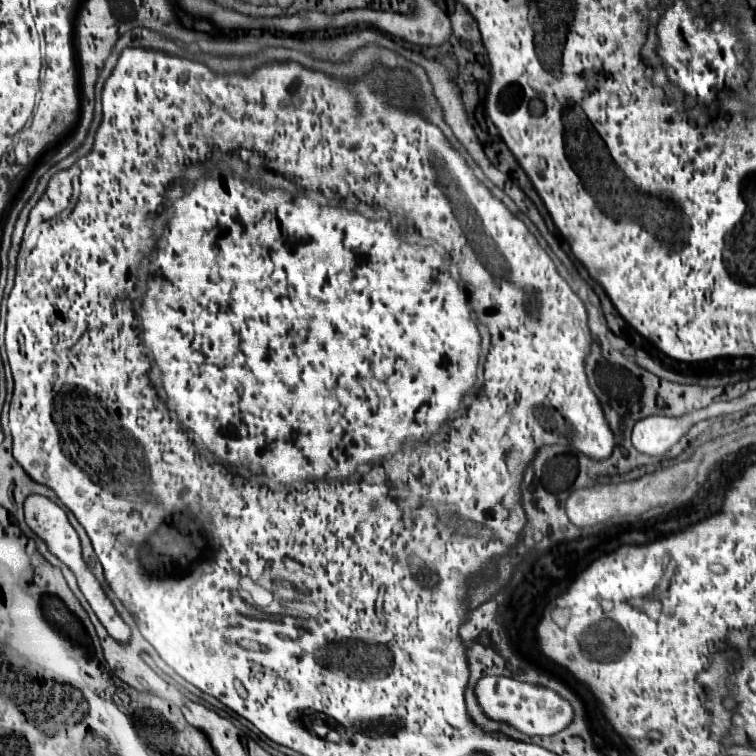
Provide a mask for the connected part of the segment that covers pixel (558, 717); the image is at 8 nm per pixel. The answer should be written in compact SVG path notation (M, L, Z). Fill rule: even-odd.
M484 677L476 685L476 697L486 715L506 721L526 735L556 735L574 721L574 709L568 699L560 697L548 687L516 681L510 677Z

